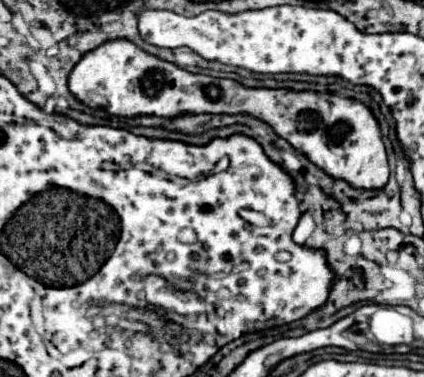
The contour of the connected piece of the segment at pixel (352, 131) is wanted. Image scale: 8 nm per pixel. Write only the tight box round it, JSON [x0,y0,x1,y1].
[69,38,389,188]

